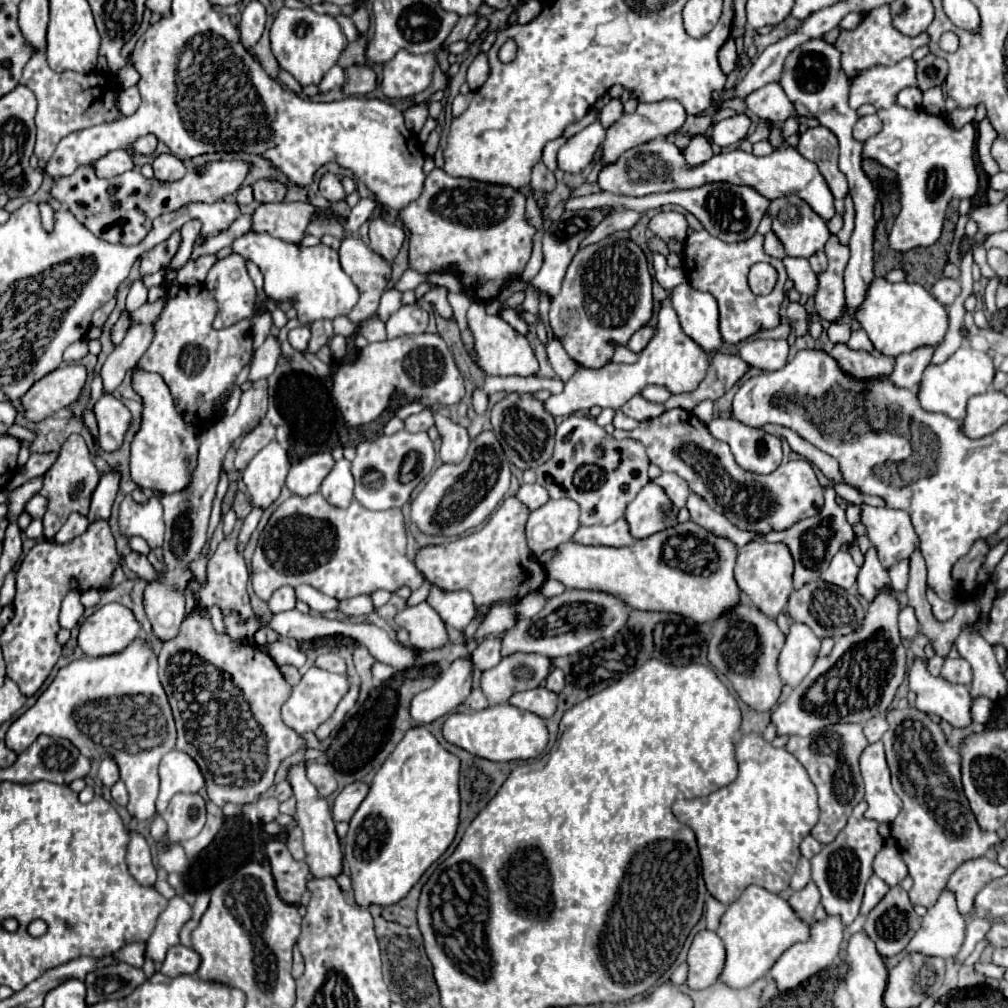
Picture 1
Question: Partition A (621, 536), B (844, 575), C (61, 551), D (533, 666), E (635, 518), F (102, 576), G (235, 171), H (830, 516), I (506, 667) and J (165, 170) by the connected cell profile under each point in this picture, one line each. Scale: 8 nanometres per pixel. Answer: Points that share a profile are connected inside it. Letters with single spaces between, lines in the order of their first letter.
A
B
C F
D I
E
G
H
J

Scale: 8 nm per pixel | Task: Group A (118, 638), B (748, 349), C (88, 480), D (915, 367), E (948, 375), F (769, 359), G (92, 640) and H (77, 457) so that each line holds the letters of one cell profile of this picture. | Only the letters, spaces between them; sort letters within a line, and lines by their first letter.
A G
B F
C H
D
E

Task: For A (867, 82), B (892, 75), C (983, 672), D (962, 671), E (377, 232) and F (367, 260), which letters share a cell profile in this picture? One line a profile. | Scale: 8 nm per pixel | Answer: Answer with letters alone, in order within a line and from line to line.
A B
C
D
E
F

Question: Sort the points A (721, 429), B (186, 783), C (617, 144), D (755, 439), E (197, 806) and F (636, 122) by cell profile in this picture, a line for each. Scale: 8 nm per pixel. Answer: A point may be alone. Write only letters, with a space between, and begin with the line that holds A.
A D
B
C F
E

